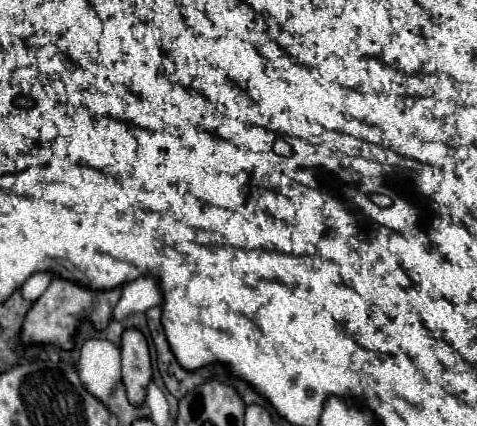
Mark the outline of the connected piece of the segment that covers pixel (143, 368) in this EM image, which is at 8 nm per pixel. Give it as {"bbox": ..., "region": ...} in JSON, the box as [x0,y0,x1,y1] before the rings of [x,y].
{"bbox":[122,328,152,406],"region":[[[130,328],[122,336],[122,382],[132,406],[142,406],[152,380],[152,364],[146,338]]]}

